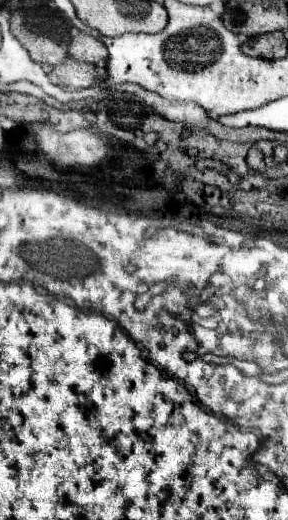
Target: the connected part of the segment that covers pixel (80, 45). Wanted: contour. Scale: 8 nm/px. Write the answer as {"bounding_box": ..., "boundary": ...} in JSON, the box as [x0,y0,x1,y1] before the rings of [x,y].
{"bounding_box":[69,33,107,65],"boundary":[[[79,33],[69,43],[69,55],[73,59],[83,61],[83,63],[97,65],[101,61],[107,61],[107,47],[99,39],[95,39],[93,35]]]}

